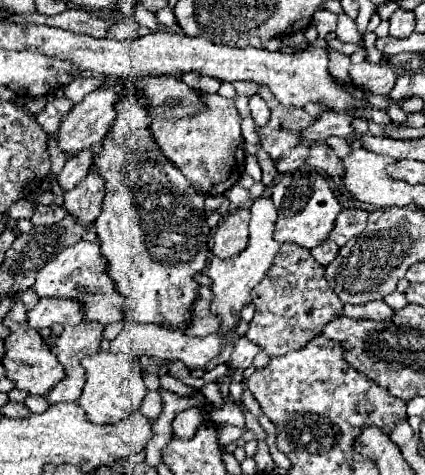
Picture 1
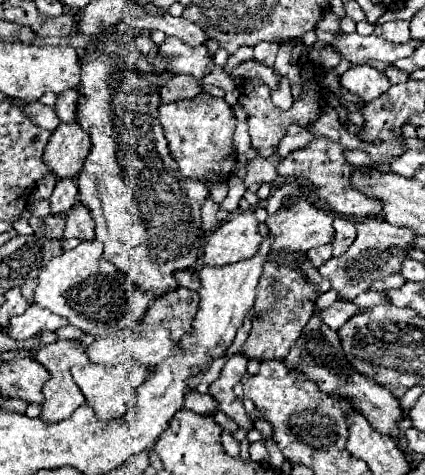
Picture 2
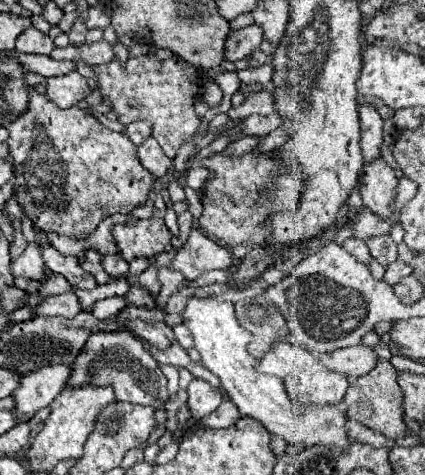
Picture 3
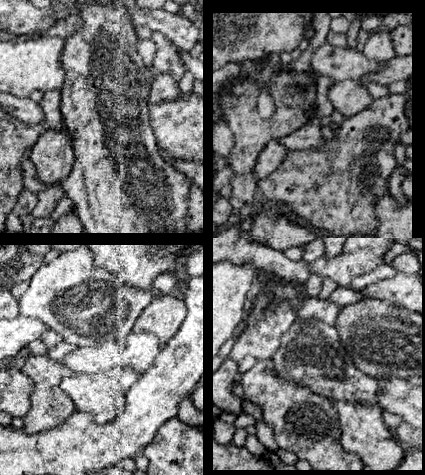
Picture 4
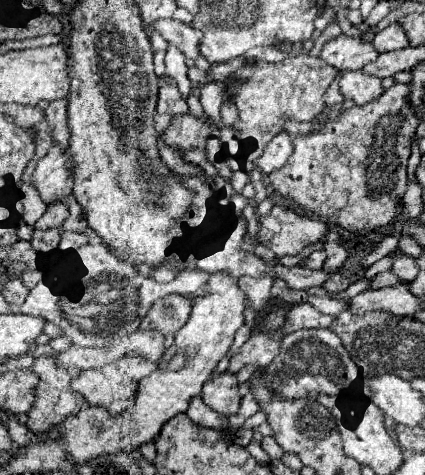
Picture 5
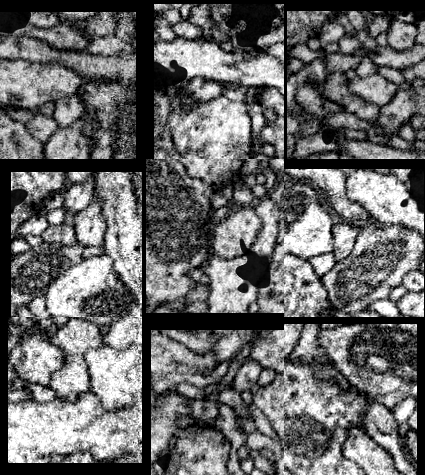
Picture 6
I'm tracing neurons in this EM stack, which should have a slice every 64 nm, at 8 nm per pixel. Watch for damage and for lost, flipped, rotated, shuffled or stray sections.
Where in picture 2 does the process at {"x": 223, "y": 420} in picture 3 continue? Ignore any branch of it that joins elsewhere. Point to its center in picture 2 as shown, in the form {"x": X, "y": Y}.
{"x": 200, "y": 403}

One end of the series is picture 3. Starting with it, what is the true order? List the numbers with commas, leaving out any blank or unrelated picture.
3, 5, 4, 2, 6, 1

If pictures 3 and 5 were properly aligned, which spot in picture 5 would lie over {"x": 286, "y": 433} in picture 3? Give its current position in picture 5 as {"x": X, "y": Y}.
{"x": 138, "y": 433}

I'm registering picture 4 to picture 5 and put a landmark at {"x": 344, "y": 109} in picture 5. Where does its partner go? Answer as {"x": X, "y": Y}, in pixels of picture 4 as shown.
{"x": 330, "y": 122}

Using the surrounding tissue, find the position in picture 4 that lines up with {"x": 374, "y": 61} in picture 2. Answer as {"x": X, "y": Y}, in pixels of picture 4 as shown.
{"x": 360, "y": 74}

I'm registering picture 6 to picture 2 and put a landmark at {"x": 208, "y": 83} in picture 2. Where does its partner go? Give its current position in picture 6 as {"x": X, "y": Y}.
{"x": 220, "y": 87}

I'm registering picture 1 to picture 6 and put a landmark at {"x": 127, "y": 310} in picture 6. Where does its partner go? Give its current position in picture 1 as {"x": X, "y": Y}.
{"x": 117, "y": 297}

